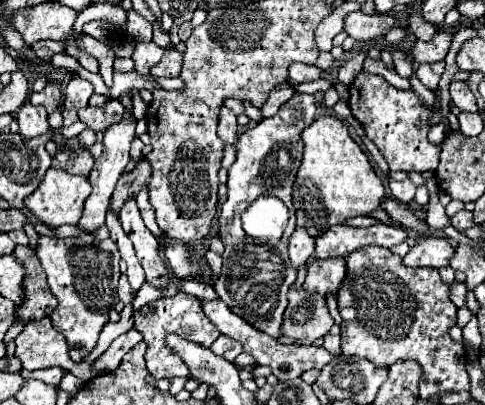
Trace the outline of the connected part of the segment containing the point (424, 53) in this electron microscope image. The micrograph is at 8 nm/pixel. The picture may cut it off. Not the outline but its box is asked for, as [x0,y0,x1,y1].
[408,32,452,64]

